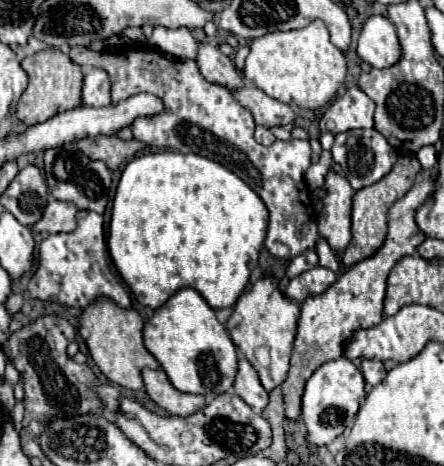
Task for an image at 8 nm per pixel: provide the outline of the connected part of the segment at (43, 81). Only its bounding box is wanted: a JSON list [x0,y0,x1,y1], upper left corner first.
[16,48,82,126]

